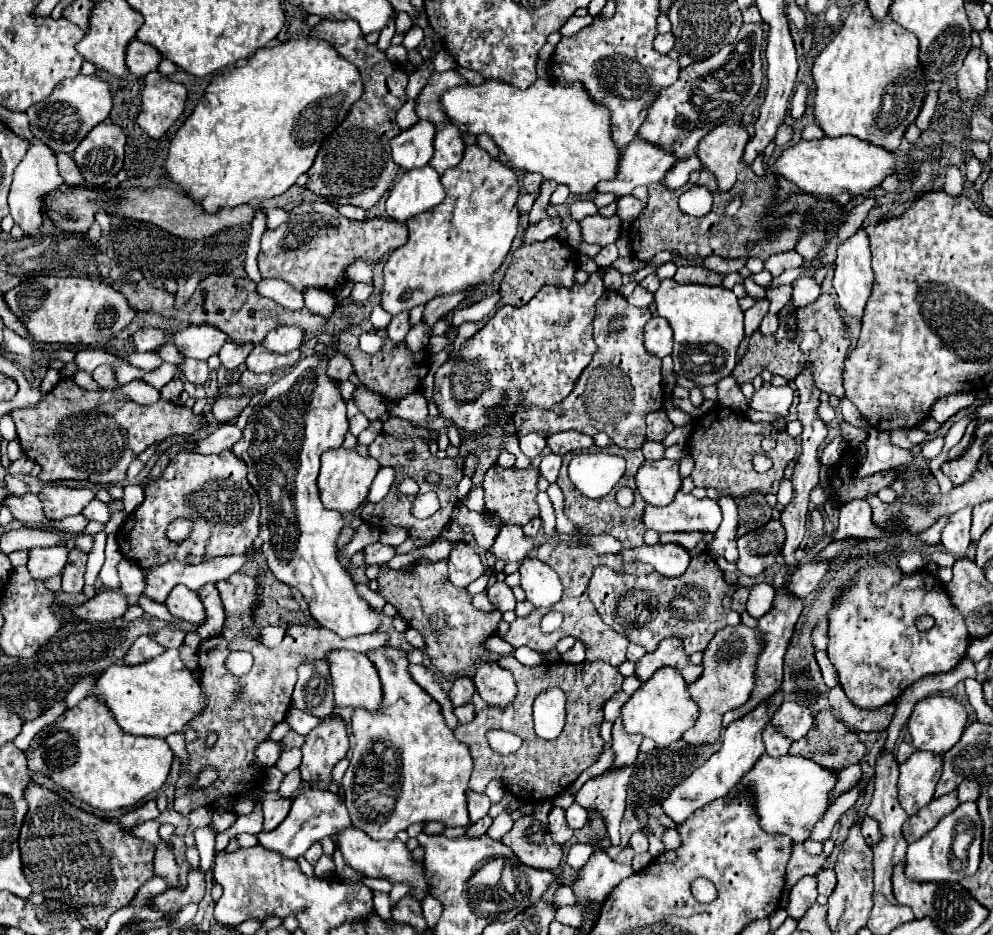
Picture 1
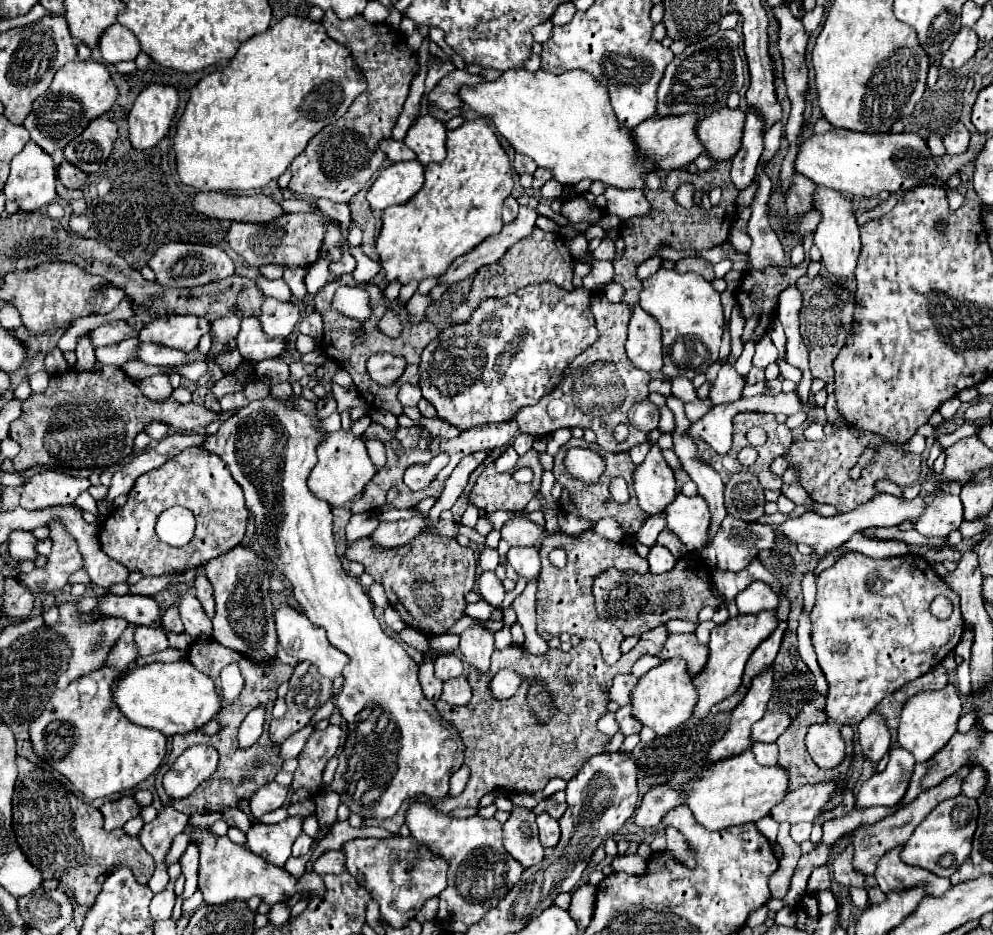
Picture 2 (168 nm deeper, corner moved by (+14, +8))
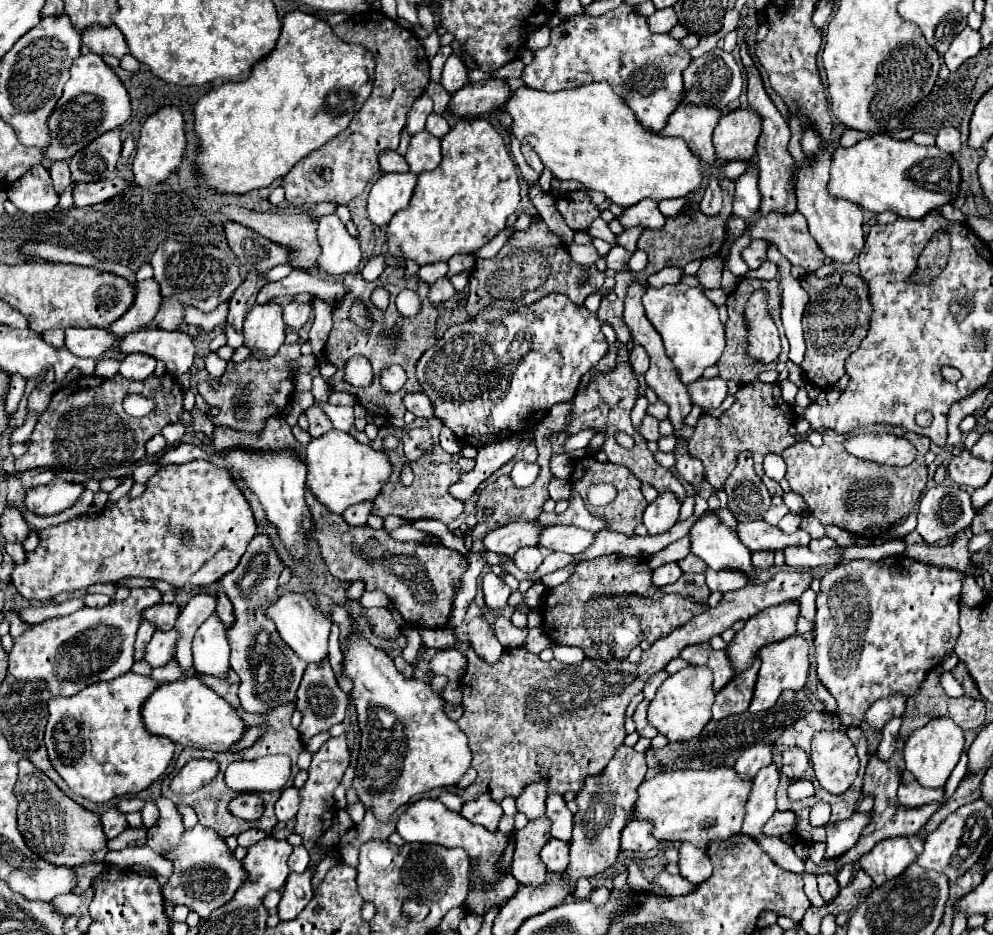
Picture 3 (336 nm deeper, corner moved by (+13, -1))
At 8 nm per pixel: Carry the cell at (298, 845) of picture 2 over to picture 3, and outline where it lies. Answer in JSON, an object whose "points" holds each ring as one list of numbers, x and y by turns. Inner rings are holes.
{"points":[[305,846,293,848,293,852,291,852,291,856,289,856,289,868,291,868,293,872,301,874,301,872,307,870,307,866,309,866,309,852,307,852,307,848,305,848]]}

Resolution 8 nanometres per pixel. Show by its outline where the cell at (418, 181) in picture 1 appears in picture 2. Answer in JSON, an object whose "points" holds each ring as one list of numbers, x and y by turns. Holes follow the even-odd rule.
{"points":[[400,161,384,169,366,193,372,209,384,211,390,205,410,201,424,185,424,167,420,161]]}

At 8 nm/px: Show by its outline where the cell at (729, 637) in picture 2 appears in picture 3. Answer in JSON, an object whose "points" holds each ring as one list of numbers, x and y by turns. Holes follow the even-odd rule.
{"points":[[787,600,749,618,745,628,739,630,733,642,727,646,727,654,735,670,741,672,751,666,759,648,793,636,797,632,799,612,799,600]]}

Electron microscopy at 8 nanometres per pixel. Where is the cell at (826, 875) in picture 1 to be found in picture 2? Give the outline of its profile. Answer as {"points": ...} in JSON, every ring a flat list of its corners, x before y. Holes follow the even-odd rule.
{"points":[[818,867,814,869,814,873,808,879,808,889,810,891,822,891,830,887,830,873,826,867]]}

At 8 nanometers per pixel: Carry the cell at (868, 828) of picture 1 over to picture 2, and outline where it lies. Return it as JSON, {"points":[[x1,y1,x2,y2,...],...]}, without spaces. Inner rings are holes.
{"points":[[964,767,964,769,960,769,958,773,950,775,946,781,942,781,940,785,922,791,912,803,900,807,894,815,888,815,888,817,880,819,878,823,872,823,872,825,858,825,858,827,854,829,854,833,852,833,852,843,854,843,854,861,852,861,852,863,854,863,854,867,856,867,858,871,862,871,864,875,872,875,874,869,876,869,878,859,880,859,884,853,888,853,890,849,906,845,906,841,910,839,910,835,914,833,914,829,926,819,926,815,928,815,938,803,942,803,942,801,946,801,946,799,950,799,950,797,960,795,962,779,964,779,968,773,970,773,970,767]]}

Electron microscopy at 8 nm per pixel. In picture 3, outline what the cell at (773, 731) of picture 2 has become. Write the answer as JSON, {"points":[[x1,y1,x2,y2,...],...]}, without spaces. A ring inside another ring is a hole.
{"points":[[755,744,747,750,743,750,743,754,739,756,737,764,733,766,733,770,737,774,741,774,743,780,753,780,755,774,763,768,771,764,771,746,767,744]]}

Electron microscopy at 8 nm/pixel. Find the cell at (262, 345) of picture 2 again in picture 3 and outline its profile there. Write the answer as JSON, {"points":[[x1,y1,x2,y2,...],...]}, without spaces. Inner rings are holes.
{"points":[[267,302,263,306,255,304,243,322,243,334,245,346,253,350,253,356,257,358,275,356,285,340,281,306,275,302]]}

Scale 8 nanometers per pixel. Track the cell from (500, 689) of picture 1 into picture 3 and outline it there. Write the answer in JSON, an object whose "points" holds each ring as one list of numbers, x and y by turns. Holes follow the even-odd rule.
{"points":[[473,618,467,626,467,638,469,644,475,648,475,652,485,660,485,662,497,662,503,646,499,644,499,640,495,638,495,632,491,628,491,624,485,618]]}

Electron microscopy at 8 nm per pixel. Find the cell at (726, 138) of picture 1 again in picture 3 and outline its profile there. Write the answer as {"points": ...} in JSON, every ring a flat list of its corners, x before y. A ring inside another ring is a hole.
{"points":[[755,110,725,112,713,132,715,154,721,160,751,160,755,156,757,138,761,134,761,118]]}

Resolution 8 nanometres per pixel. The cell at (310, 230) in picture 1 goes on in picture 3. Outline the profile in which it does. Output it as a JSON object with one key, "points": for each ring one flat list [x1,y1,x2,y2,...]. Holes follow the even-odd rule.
{"points":[[225,222,223,228,225,228,229,248,247,270,265,272,289,260,289,254,285,248,269,242,267,238,259,236,247,226,241,226,237,222]]}

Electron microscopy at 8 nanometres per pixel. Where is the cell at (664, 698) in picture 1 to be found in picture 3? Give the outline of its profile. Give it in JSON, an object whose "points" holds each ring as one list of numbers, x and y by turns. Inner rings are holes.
{"points":[[687,666,677,674,671,674,657,690,655,700,649,706,649,722,669,738,669,742,691,740,701,734,711,720,711,706,715,700,711,670,705,666]]}

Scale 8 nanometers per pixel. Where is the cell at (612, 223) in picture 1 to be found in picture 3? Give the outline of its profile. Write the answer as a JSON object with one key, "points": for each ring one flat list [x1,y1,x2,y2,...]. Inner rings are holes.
{"points":[[569,192,565,196,565,204,563,204,563,212,559,212,565,222,569,224,569,228,573,230,587,230,591,226,591,222,599,216,599,208,591,202,591,196,587,192]]}

